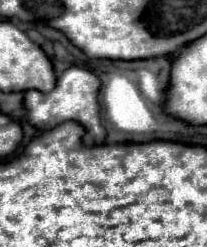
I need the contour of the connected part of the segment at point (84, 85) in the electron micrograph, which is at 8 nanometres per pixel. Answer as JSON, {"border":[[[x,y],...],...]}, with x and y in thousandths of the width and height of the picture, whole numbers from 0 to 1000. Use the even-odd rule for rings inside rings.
{"border":[[[343,267],[285,308],[275,348],[246,372],[188,372],[188,364],[121,372],[121,437],[130,437],[140,494],[188,526],[256,526],[256,510],[285,510],[295,494],[372,486],[411,510],[411,551],[401,551],[411,591],[498,583],[517,526],[488,502],[488,462],[469,429],[469,364],[488,364],[488,324],[449,291]]]}

